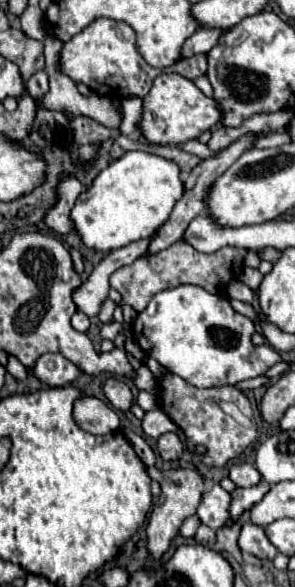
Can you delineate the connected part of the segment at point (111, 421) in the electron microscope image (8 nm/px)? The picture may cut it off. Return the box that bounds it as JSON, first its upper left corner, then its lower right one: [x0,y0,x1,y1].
[74,397,120,435]

